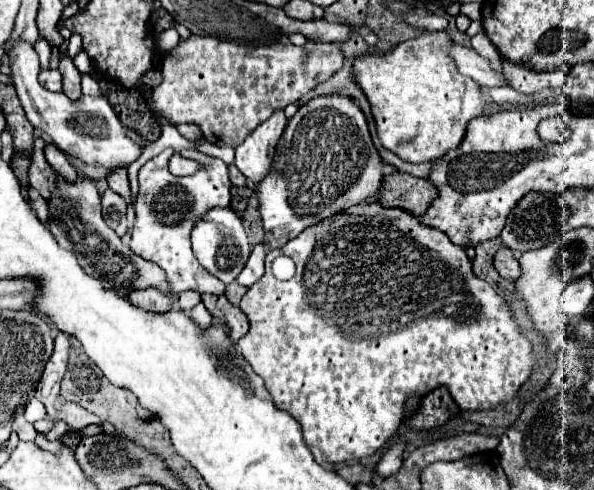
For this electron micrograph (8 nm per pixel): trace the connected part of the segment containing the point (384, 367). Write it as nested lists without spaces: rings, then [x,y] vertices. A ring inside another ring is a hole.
[[[366,201],[366,203],[360,203],[352,209],[348,209],[348,211],[336,213],[336,215],[308,227],[304,233],[290,239],[282,247],[270,249],[266,253],[266,273],[242,297],[240,309],[250,319],[250,331],[246,337],[242,337],[238,341],[238,345],[236,345],[238,353],[264,379],[264,387],[270,393],[274,405],[278,409],[290,413],[302,425],[304,443],[308,445],[308,449],[312,451],[314,459],[320,465],[344,463],[344,461],[374,455],[398,433],[398,427],[404,421],[404,411],[406,411],[408,399],[416,397],[416,395],[424,397],[430,391],[434,391],[436,387],[446,387],[462,411],[496,409],[516,397],[518,389],[530,379],[536,359],[538,359],[532,349],[532,343],[528,341],[528,337],[522,335],[516,319],[512,317],[510,305],[496,293],[496,289],[488,281],[476,277],[476,273],[472,269],[472,259],[466,255],[464,247],[450,243],[448,235],[420,223],[420,219],[410,215],[408,211],[404,211],[400,207],[388,209],[388,207],[380,205],[378,201]],[[278,255],[288,255],[296,263],[296,275],[290,281],[278,281],[272,275],[270,265]]]

